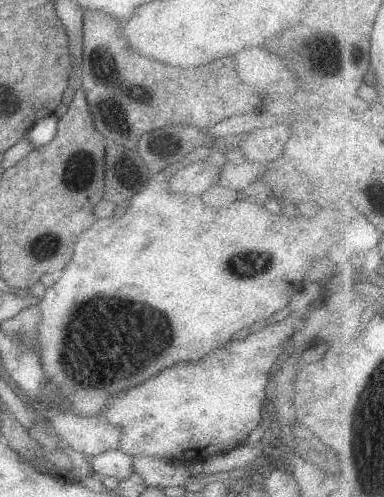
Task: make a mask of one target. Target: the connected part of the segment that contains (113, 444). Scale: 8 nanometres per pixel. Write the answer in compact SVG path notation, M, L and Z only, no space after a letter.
M43 410L42 413L55 428L60 445L83 454L86 459L119 448L121 428L109 424L103 418L79 418L53 410Z

